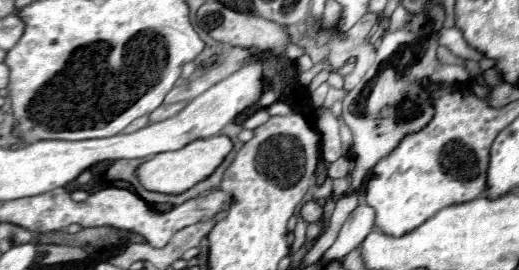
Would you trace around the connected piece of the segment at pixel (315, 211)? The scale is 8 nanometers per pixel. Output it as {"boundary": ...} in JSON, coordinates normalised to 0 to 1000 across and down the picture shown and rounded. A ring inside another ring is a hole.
{"boundary":[[[595,741],[584,756],[580,770],[580,800],[588,822],[618,822],[622,807],[622,770],[607,748],[607,741]]]}

